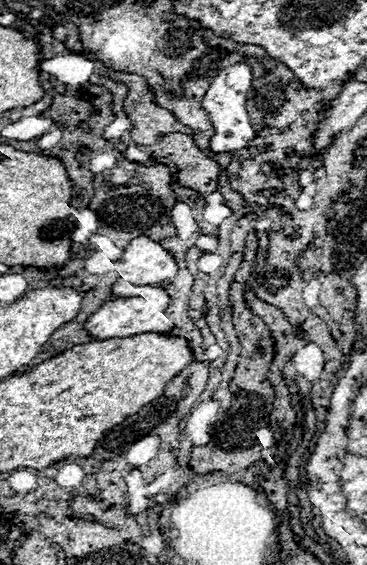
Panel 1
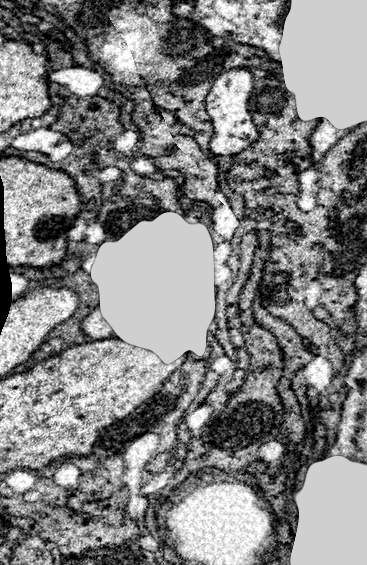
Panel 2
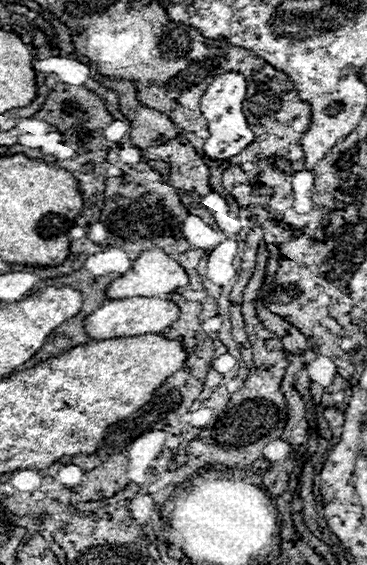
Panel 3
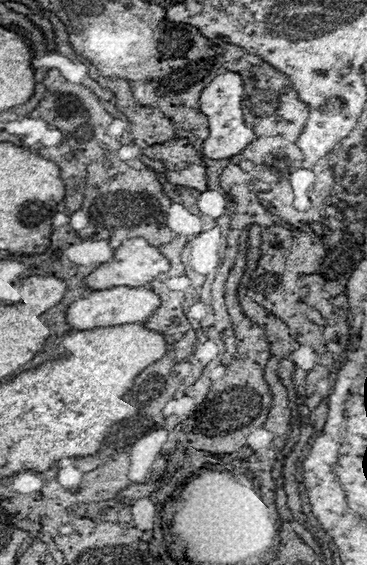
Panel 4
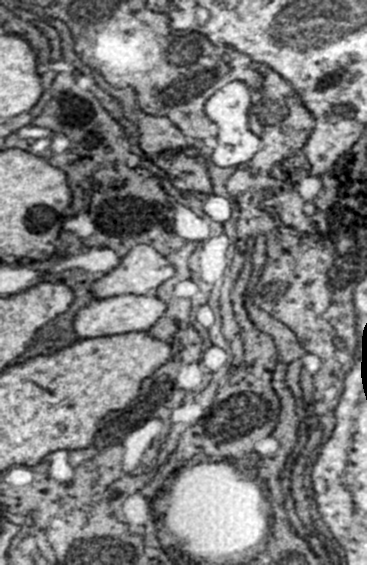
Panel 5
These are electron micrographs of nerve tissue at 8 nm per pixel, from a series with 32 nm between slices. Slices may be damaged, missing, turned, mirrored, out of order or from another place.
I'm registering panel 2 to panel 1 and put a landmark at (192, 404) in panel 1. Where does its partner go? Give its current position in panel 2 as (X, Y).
(190, 404)

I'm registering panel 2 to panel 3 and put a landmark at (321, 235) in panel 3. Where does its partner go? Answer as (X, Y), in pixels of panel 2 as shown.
(325, 234)

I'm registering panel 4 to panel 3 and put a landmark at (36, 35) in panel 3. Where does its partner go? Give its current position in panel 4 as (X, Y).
(36, 33)

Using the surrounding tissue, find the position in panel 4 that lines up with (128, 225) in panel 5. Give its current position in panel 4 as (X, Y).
(120, 218)

